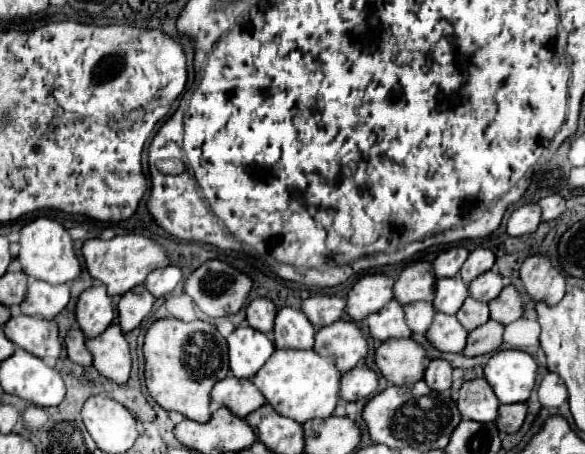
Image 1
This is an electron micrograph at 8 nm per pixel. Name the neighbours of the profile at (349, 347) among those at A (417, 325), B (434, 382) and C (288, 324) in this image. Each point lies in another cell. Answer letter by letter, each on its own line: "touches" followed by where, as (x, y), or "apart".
A: apart
B: apart
C: touches (314, 339)

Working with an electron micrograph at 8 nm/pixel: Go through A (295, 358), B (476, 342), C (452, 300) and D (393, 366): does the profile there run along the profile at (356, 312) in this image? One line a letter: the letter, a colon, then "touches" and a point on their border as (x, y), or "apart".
A: apart
B: apart
C: apart
D: apart

